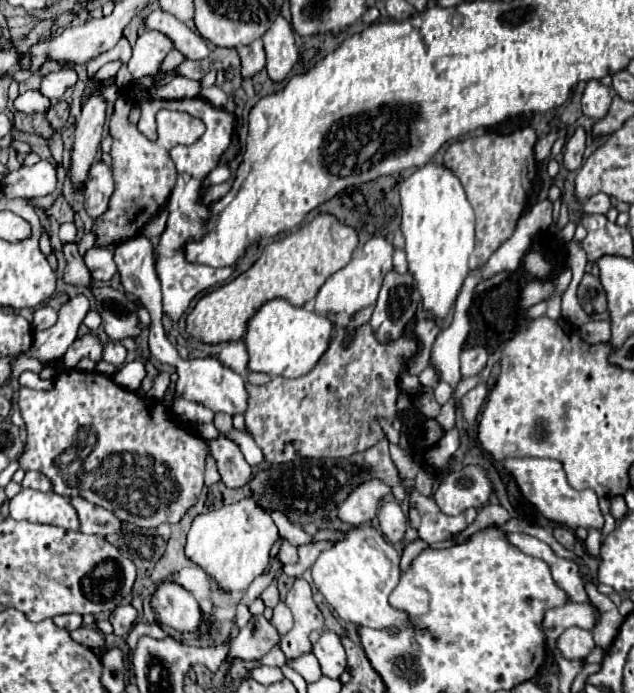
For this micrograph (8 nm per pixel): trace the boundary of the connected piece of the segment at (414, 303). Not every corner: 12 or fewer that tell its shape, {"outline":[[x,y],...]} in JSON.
{"outline":[[390,270],[370,318],[378,340],[394,340],[414,318],[412,272]]}

